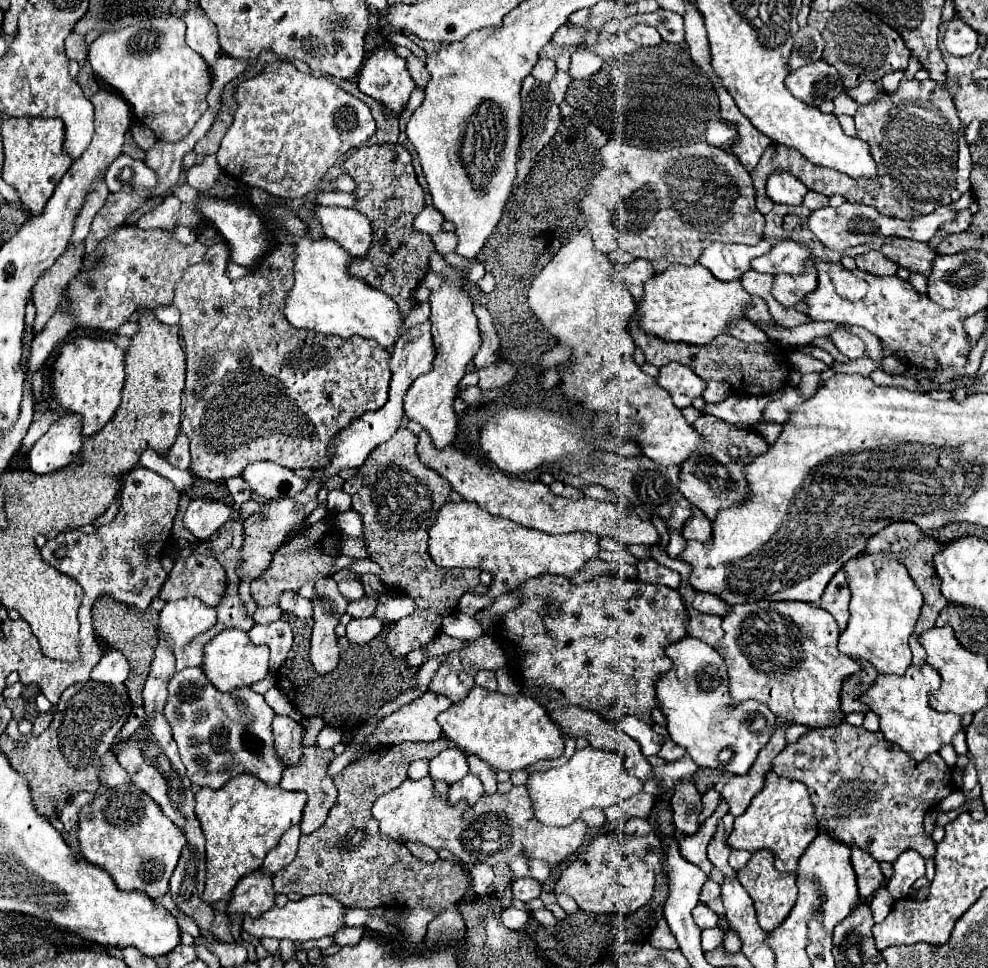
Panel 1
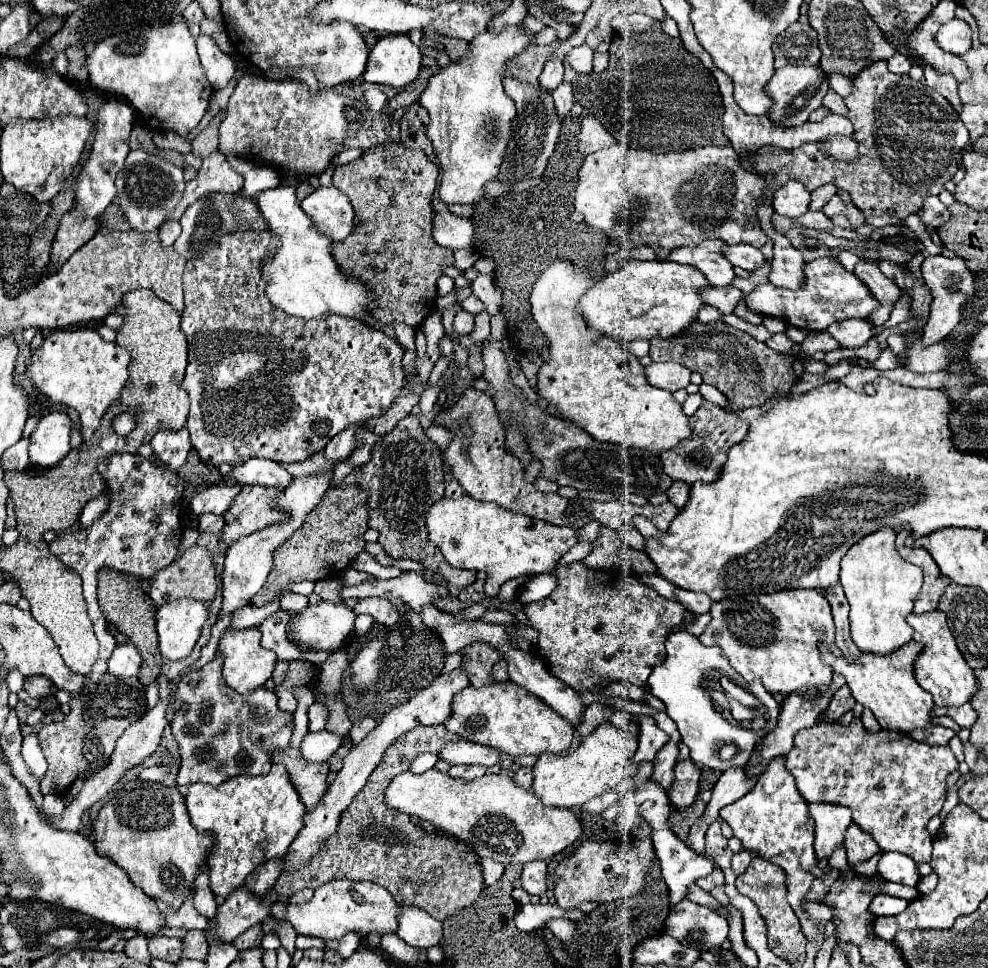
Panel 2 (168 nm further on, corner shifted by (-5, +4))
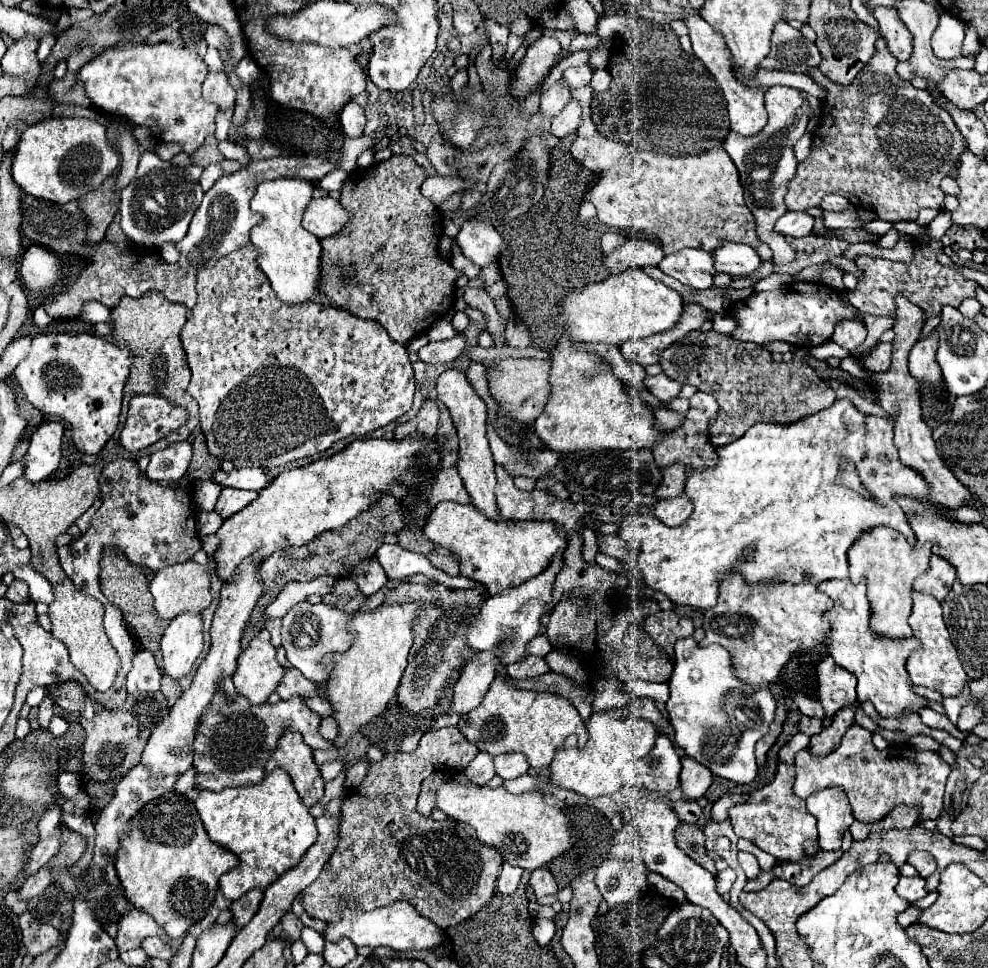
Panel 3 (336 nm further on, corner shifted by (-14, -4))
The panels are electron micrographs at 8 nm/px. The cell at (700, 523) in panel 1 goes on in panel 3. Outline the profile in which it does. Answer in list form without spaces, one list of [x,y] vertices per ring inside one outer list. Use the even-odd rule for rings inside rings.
[[[683,462],[671,464],[669,468],[661,468],[663,482],[659,484],[659,490],[655,490],[655,498],[673,498],[683,494],[685,488],[685,468]]]

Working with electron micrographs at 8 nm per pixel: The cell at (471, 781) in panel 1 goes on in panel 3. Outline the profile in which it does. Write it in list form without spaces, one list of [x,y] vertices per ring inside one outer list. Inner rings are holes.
[[[479,752],[475,756],[475,760],[465,768],[465,774],[467,778],[473,782],[473,784],[487,784],[493,776],[495,776],[495,764],[493,764],[493,756],[487,754],[487,752]]]

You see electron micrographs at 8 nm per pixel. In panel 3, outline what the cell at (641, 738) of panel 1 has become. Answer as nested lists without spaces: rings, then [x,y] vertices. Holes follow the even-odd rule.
[[[659,734],[655,740],[655,746],[647,756],[643,756],[633,766],[633,784],[635,788],[645,788],[661,794],[669,794],[679,788],[679,754],[673,746],[673,742]]]

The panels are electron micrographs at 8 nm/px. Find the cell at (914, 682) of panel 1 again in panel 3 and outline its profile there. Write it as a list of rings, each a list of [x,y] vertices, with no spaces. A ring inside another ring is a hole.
[[[849,578],[847,580],[829,580],[829,582],[821,582],[817,588],[833,600],[833,608],[829,612],[831,630],[827,632],[827,652],[833,656],[833,660],[841,668],[845,668],[857,676],[859,702],[861,704],[867,700],[873,702],[875,710],[887,718],[891,718],[891,716],[901,718],[907,708],[915,708],[915,710],[925,708],[927,700],[913,694],[911,682],[909,682],[909,676],[905,670],[907,656],[915,648],[919,648],[921,642],[915,636],[901,638],[901,640],[883,638],[871,630],[871,626],[869,626],[871,604],[867,598],[865,578],[859,584],[853,584]]]

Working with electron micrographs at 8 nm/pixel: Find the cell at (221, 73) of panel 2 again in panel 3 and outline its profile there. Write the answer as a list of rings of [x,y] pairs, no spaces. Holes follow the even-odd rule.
[[[209,74],[203,84],[203,98],[215,104],[219,110],[227,110],[233,108],[235,90],[225,74]]]

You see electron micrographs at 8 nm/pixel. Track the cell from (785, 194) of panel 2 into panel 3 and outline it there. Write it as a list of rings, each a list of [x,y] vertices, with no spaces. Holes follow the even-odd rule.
[[[785,212],[777,222],[775,222],[775,232],[783,236],[793,236],[793,238],[803,238],[809,236],[813,230],[813,218],[807,212]]]

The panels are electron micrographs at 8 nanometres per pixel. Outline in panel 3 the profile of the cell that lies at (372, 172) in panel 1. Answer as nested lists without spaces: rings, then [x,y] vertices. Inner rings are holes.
[[[391,156],[389,160],[381,162],[381,164],[373,164],[365,170],[357,170],[355,174],[351,174],[351,178],[347,180],[345,188],[341,190],[341,204],[347,206],[347,210],[353,214],[351,224],[347,224],[339,234],[331,236],[331,238],[323,238],[321,240],[321,278],[319,278],[319,294],[325,298],[325,302],[329,302],[335,308],[347,310],[353,316],[365,318],[365,320],[375,320],[381,322],[381,326],[389,332],[389,336],[399,342],[399,344],[407,344],[411,338],[427,332],[437,320],[443,318],[443,314],[453,306],[455,300],[455,280],[461,276],[459,270],[455,270],[447,260],[441,258],[439,254],[439,238],[441,238],[441,214],[439,210],[433,206],[431,200],[427,200],[425,196],[421,196],[419,188],[423,184],[423,180],[427,178],[423,166],[419,166],[411,156]]]

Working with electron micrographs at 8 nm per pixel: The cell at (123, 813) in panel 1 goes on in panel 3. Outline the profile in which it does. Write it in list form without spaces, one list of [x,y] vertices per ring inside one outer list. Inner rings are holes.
[[[167,794],[149,802],[131,820],[131,834],[123,838],[115,858],[117,876],[125,898],[139,910],[149,912],[169,938],[181,938],[189,926],[209,912],[219,878],[239,864],[239,858],[209,840],[195,804],[183,794]]]

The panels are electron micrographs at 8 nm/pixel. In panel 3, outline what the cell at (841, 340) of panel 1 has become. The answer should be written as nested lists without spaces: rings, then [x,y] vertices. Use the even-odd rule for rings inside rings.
[[[847,320],[847,322],[839,322],[839,326],[835,326],[833,340],[843,348],[853,350],[865,340],[865,336],[867,336],[867,330],[861,320]]]

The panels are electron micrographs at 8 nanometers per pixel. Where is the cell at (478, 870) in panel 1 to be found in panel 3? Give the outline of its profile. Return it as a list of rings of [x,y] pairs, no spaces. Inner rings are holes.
[[[505,862],[503,868],[501,868],[501,874],[499,874],[499,878],[497,878],[497,890],[499,890],[501,894],[511,894],[511,892],[515,892],[517,886],[519,886],[521,874],[523,874],[521,868],[511,866],[511,864]]]

